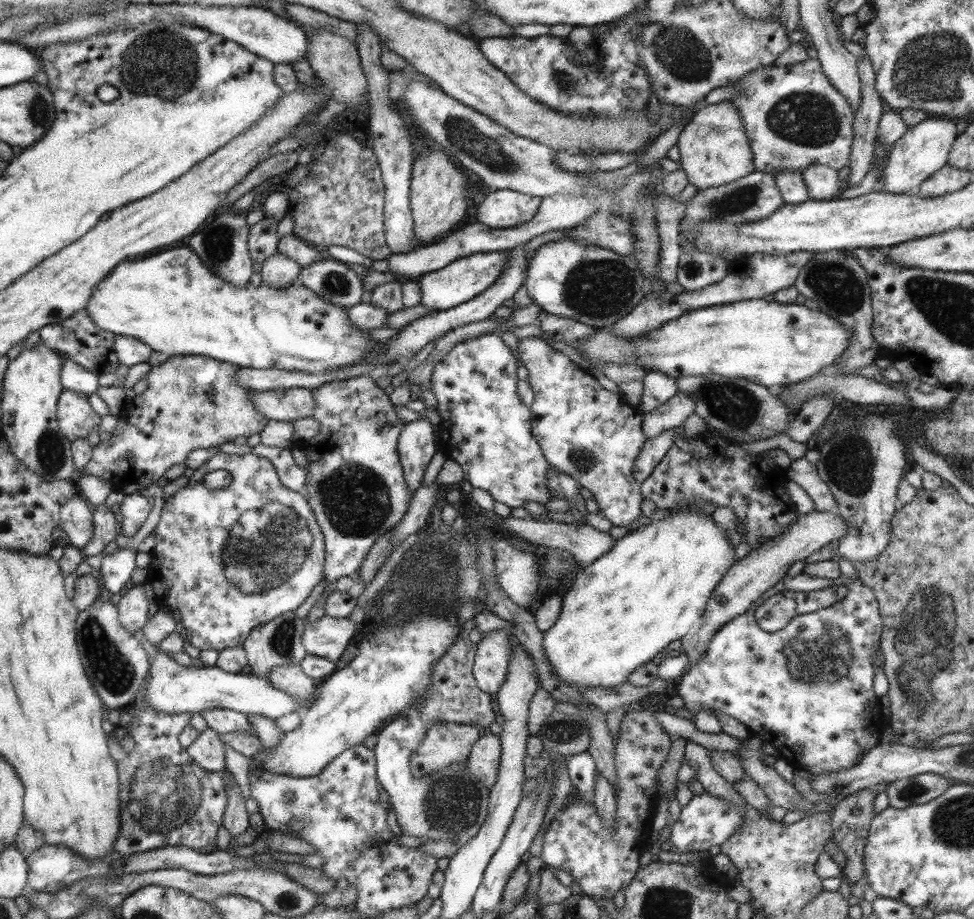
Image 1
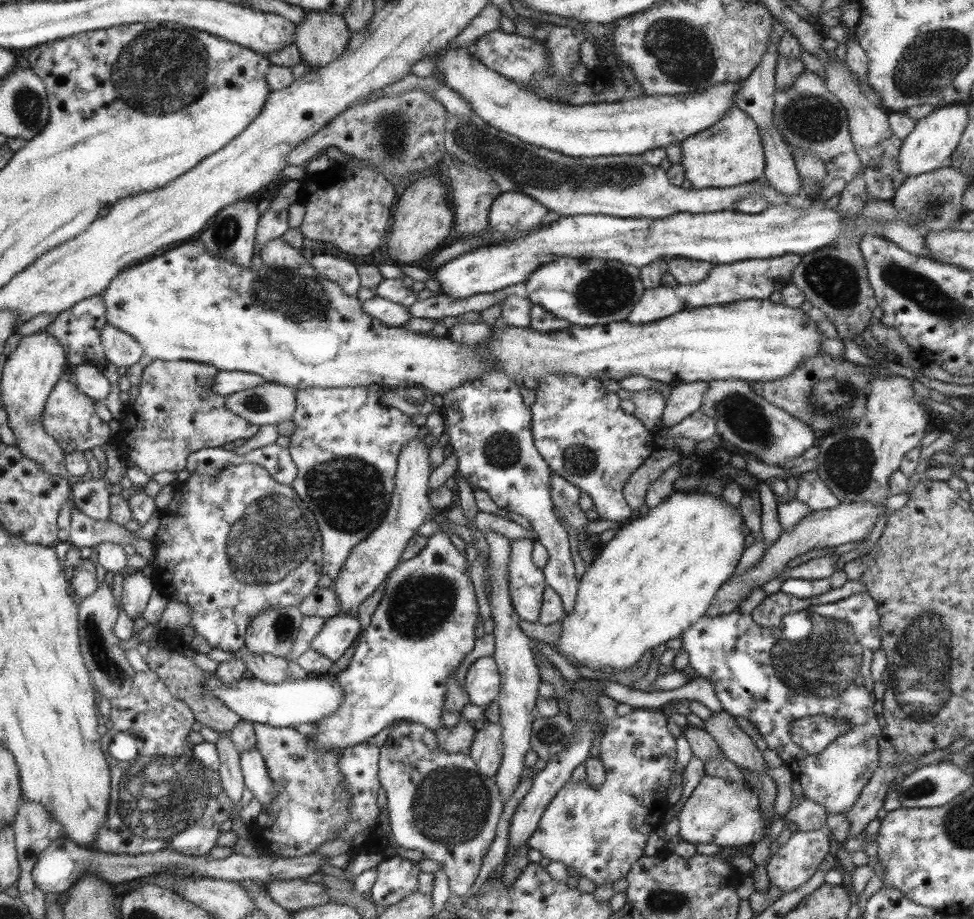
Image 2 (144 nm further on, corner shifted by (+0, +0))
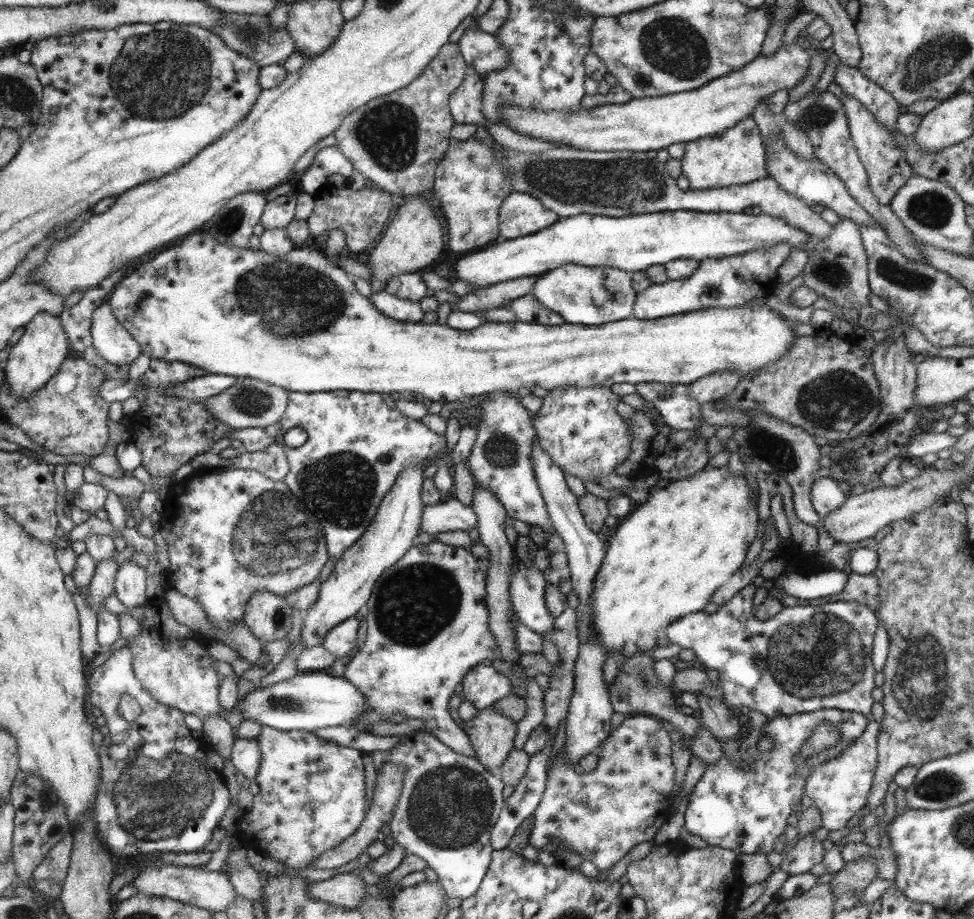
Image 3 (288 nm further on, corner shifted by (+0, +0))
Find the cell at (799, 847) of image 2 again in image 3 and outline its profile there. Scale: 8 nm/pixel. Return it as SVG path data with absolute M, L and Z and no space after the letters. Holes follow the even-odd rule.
M807 834L797 844L789 846L785 850L785 858L783 858L779 870L783 870L787 876L809 874L809 870L815 864L823 862L823 856L825 856L825 850L823 850L821 842L815 840L813 834Z

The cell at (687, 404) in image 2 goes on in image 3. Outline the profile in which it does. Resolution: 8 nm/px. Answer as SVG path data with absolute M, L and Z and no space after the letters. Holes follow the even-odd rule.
M717 372L709 374L707 378L699 378L693 384L689 384L689 398L693 398L699 406L711 404L715 400L723 400L733 392L733 388L739 384L743 374L739 372Z

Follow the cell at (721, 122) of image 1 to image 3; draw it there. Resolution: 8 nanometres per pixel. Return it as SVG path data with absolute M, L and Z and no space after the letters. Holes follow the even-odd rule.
M751 116L737 122L733 128L725 130L719 136L687 142L685 154L681 158L681 174L689 180L691 190L715 190L763 180L767 178L765 166L765 144L757 122Z

